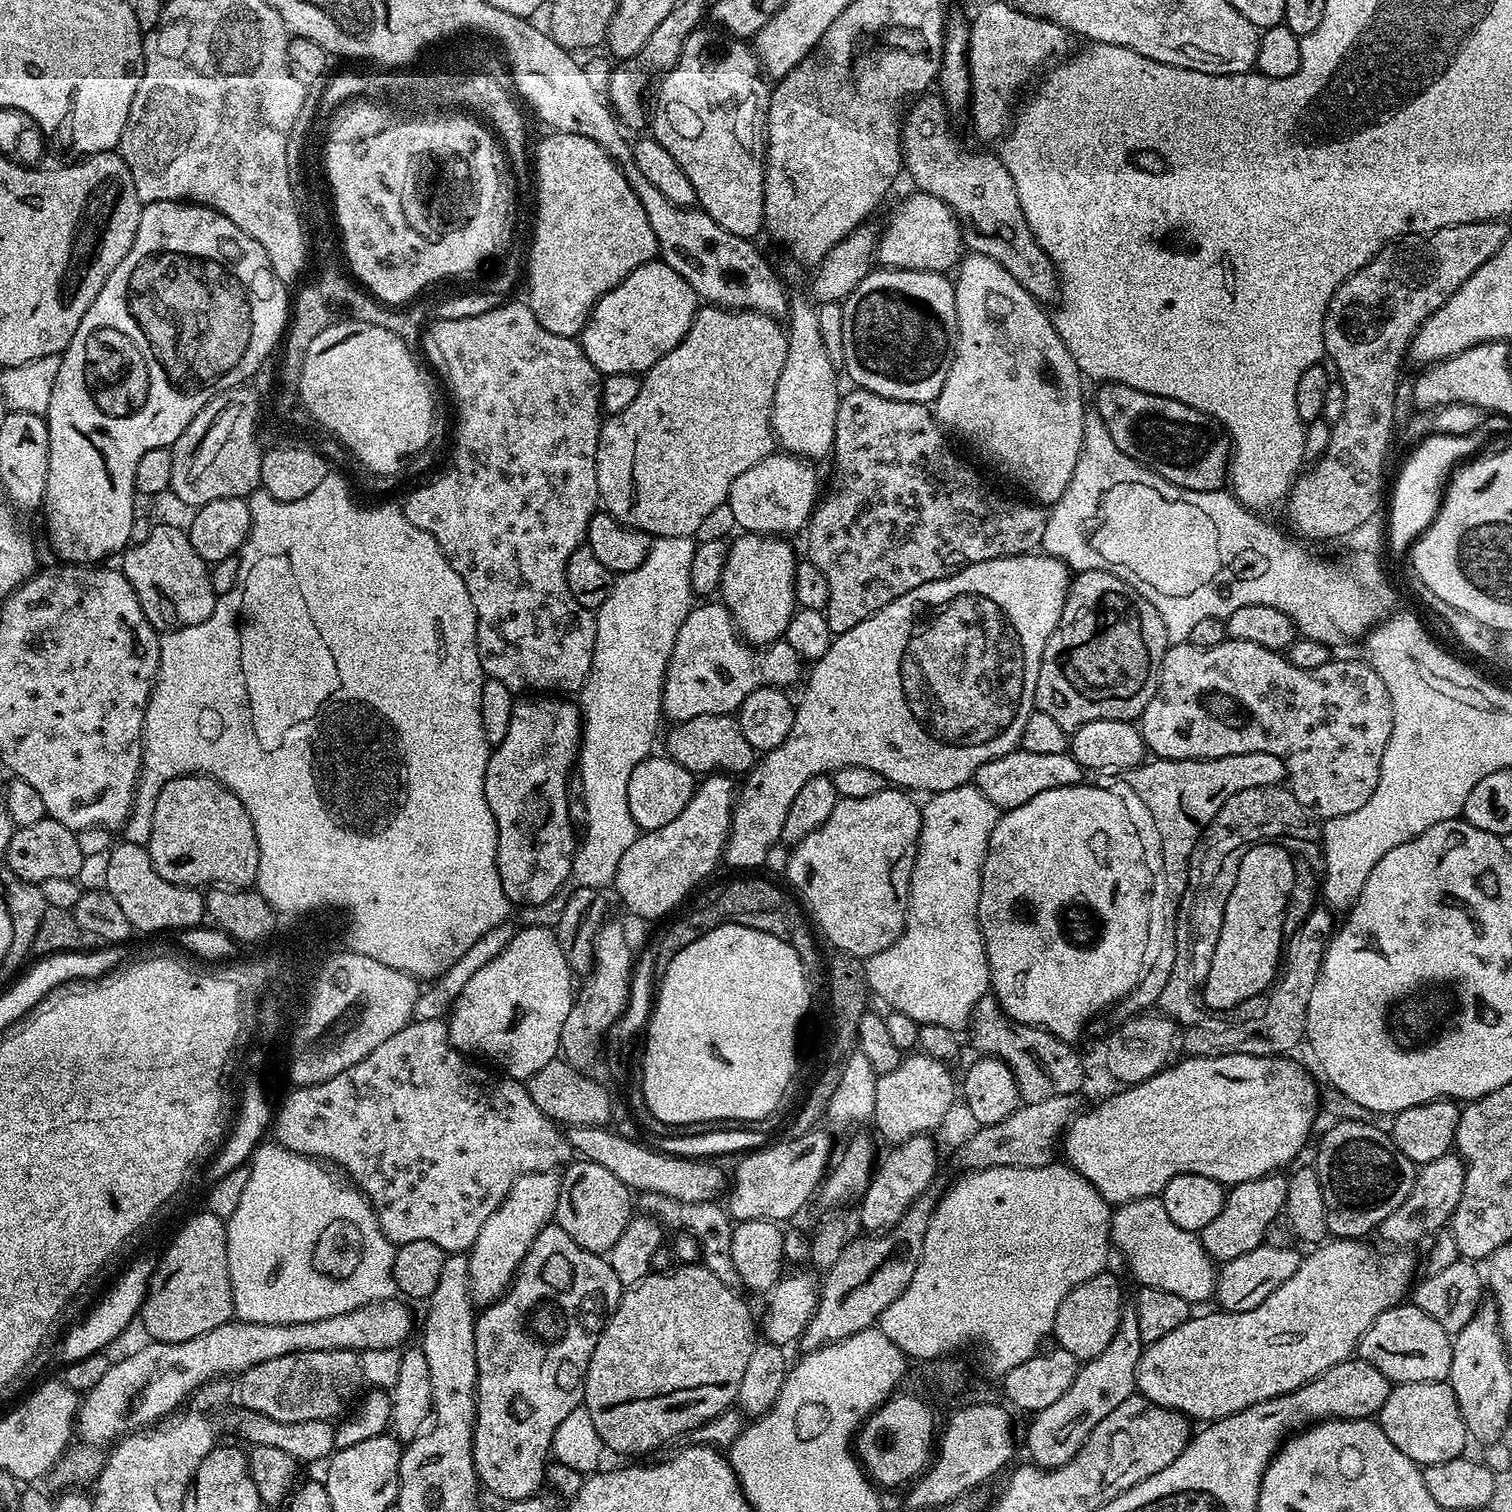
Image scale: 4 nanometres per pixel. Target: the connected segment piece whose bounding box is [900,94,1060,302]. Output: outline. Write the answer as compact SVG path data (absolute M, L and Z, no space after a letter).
M939 94L921 95L913 104L916 105L909 112L907 109L902 120L900 150L903 167L907 175L908 172L912 175L912 180L916 183L915 187L951 206L952 211L956 213L956 219L960 222L964 243L971 251L981 252L994 258L994 262L998 262L1006 271L1014 274L1014 278L1018 278L1020 285L1034 299L1041 302L1055 301L1060 294L1060 277L1056 274L1056 264L1044 253L1042 246L1038 246L1022 214L1022 202L1018 202L1018 190L1014 178L1010 178L1010 170L1006 170L1006 166L995 151L967 152L956 141L956 136L948 125L949 110Z

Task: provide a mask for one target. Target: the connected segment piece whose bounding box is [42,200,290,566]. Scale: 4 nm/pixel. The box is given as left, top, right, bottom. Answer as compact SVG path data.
M163 200L162 202L145 204L141 207L140 217L138 218L138 230L134 234L134 242L130 246L126 258L122 258L122 262L118 262L118 266L110 274L110 278L106 278L106 282L98 294L98 298L94 298L90 310L86 310L86 314L78 326L78 330L74 330L74 338L60 356L58 378L54 382L54 394L50 394L50 406L48 407L48 414L46 417L48 421L48 433L50 434L50 470L46 478L46 494L44 495L42 513L44 512L45 518L48 519L48 536L52 539L52 548L61 556L61 561L70 564L92 566L97 562L107 561L104 559L106 559L107 556L114 555L115 552L117 552L117 554L123 553L125 549L129 547L130 541L133 539L132 527L136 524L136 500L138 501L138 493L136 491L136 483L134 482L134 474L138 470L138 462L142 462L146 450L166 448L175 444L177 438L182 434L182 430L186 430L186 426L190 426L190 422L196 417L198 410L202 410L202 406L206 406L210 403L210 401L216 397L216 393L225 392L228 388L241 387L245 382L251 381L253 377L255 377L257 370L263 366L265 360L273 355L272 351L274 351L275 348L277 351L278 345L285 335L290 319L290 292L288 296L288 291L289 289L285 284L274 274L266 250L262 250L262 246L258 242L254 242L254 238L250 238L250 234L238 230L238 226L234 226L234 222L230 222L230 218L226 218L221 212L215 212L212 208L205 208L198 204L181 202L179 200Z

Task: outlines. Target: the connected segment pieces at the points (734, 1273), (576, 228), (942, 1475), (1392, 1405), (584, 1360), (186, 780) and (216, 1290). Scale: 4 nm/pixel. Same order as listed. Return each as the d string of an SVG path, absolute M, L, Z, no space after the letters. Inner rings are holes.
M653 1192L643 1193L639 1197L640 1204L645 1213L655 1216L665 1229L689 1232L698 1238L700 1243L700 1254L705 1268L709 1268L721 1282L736 1286L740 1284L738 1270L734 1270L734 1262L730 1254L730 1233L734 1227L734 1221L728 1214L728 1209L723 1203L707 1200L706 1202L682 1202L674 1198L659 1196Z
M549 131L548 136L544 136L540 141L534 144L534 172L536 168L536 241L532 244L532 249L528 252L528 268L526 264L526 276L528 272L528 297L526 303L531 308L532 313L550 330L550 334L562 334L563 336L579 337L583 332L585 324L588 323L588 317L592 314L599 300L605 296L614 286L618 286L638 266L648 264L651 260L657 259L658 249L654 230L650 230L650 218L646 210L642 210L642 202L638 202L638 194L630 186L630 182L622 174L622 170L598 146L598 142L590 142L590 138L582 138L582 134L566 134L565 132Z
M985 1402L957 1407L944 1433L939 1433L934 1459L923 1475L907 1489L910 1507L935 1510L943 1504L951 1504L953 1500L971 1493L971 1488L986 1483L991 1476L998 1475L1000 1471L1003 1473L1013 1463L1012 1420L1008 1417L1009 1409L999 1408L998 1405L996 1402Z
M1447 1382L1395 1385L1378 1413L1378 1423L1390 1442L1394 1442L1394 1446L1398 1446L1406 1458L1421 1466L1461 1459L1463 1452L1460 1451L1464 1443L1470 1440L1454 1398L1454 1390Z
M553 1222L547 1224L540 1231L538 1238L534 1238L534 1242L530 1246L526 1258L516 1270L515 1277L508 1291L496 1303L487 1305L481 1311L484 1312L481 1316L479 1313L475 1317L476 1427L472 1430L472 1461L476 1467L479 1483L487 1491L489 1488L498 1499L504 1500L503 1502L529 1499L543 1489L540 1487L545 1487L546 1461L549 1459L552 1450L552 1439L558 1430L558 1426L562 1426L562 1422L565 1421L566 1414L570 1414L570 1410L583 1405L584 1379L588 1373L588 1363L594 1354L596 1343L602 1334L602 1330L608 1325L609 1316L612 1315L613 1310L620 1304L621 1295L622 1286L618 1282L618 1274L614 1274L614 1270L608 1265L607 1259L601 1253L591 1252L582 1246L578 1246L578 1242L574 1242L574 1238L570 1238L570 1234L566 1234L566 1230L562 1230L559 1224Z
M179 776L162 786L154 802L154 818L146 847L150 862L154 862L154 870L158 870L166 882L201 890L209 886L248 890L255 885L258 874L258 838L254 834L254 822L250 814L246 814L246 806L242 806L236 795L213 776Z
M201 1210L192 1216L176 1232L176 1237L168 1244L168 1249L159 1253L157 1268L149 1283L145 1302L138 1317L146 1324L153 1341L161 1344L177 1344L198 1334L206 1334L218 1326L233 1319L232 1283L228 1269L228 1226L223 1216L216 1216L207 1210Z

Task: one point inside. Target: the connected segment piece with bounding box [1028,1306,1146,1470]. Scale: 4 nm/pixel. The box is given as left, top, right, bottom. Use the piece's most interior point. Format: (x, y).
(1055, 1434)

